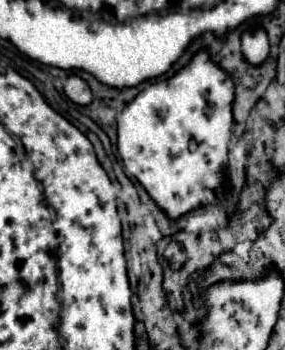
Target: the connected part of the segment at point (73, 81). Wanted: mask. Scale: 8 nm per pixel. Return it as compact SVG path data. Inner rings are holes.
M71 75L67 79L63 91L77 105L89 105L91 103L91 89L89 89L89 85L81 77L77 77L77 75Z

